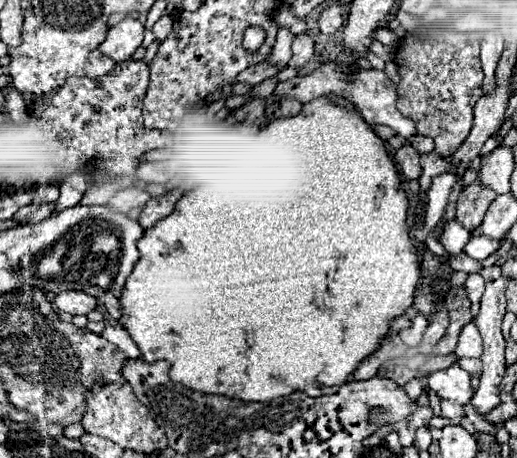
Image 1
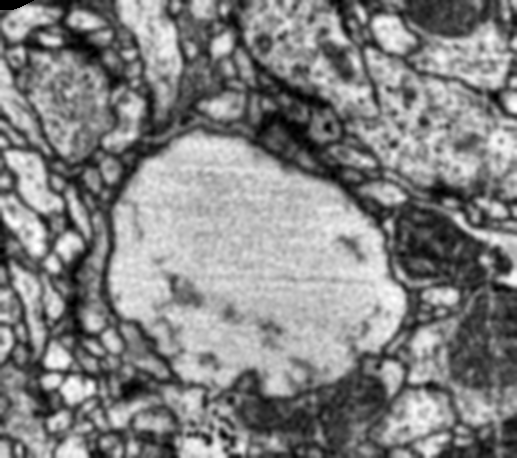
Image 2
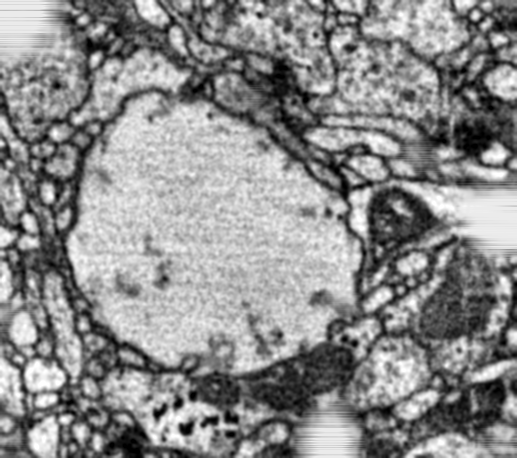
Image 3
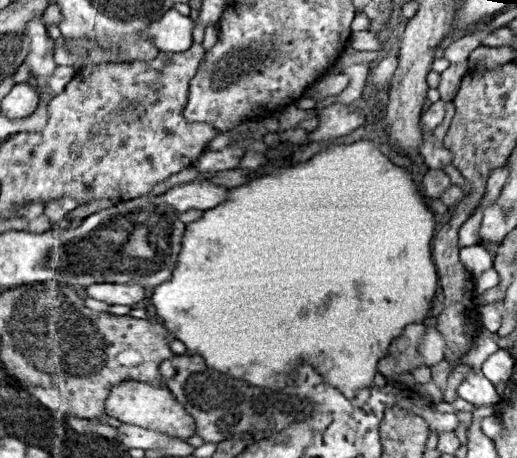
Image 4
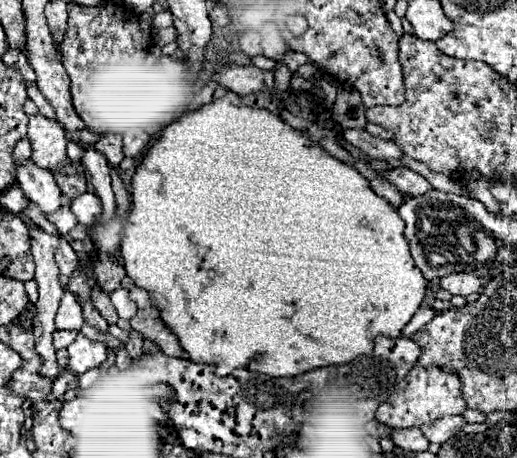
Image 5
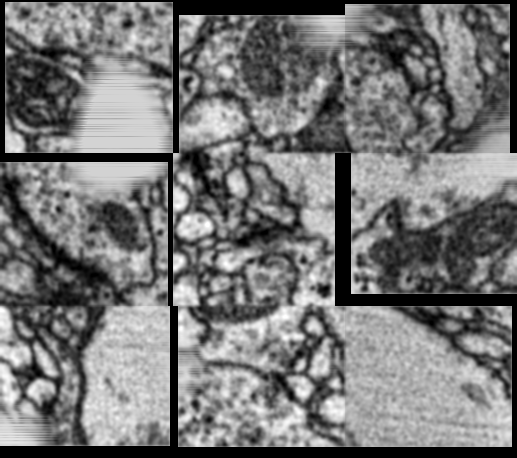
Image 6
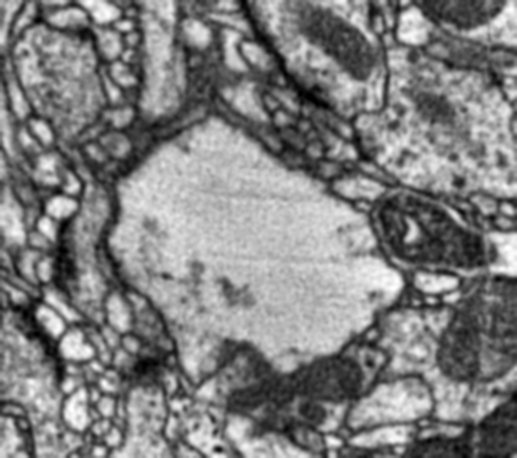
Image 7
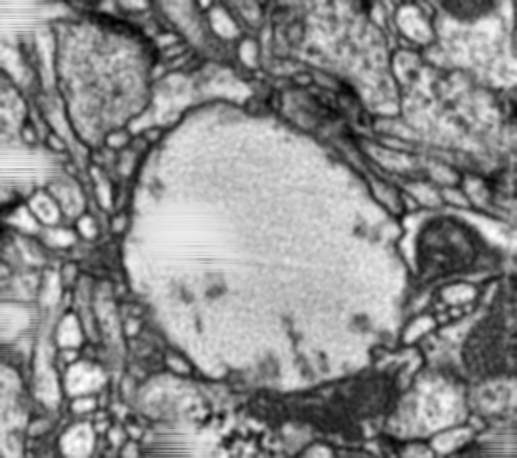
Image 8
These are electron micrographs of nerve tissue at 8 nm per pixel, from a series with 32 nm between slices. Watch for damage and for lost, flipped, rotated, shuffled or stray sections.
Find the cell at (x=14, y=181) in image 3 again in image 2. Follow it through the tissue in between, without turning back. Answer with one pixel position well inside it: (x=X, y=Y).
(x=58, y=224)

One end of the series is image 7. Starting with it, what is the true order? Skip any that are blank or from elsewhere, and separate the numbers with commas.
7, 4, 6, 2, 5, 1, 8, 3

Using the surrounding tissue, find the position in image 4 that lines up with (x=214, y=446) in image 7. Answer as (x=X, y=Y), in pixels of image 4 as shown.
(x=322, y=454)

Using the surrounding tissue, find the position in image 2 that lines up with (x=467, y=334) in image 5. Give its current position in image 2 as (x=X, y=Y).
(x=453, y=347)

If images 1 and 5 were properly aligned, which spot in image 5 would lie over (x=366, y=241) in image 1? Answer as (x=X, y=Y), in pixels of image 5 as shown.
(x=167, y=220)

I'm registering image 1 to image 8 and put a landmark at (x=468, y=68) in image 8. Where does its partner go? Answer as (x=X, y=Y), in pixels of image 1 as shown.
(x=72, y=75)

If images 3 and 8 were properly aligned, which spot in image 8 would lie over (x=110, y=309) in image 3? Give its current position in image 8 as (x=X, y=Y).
(x=161, y=316)

